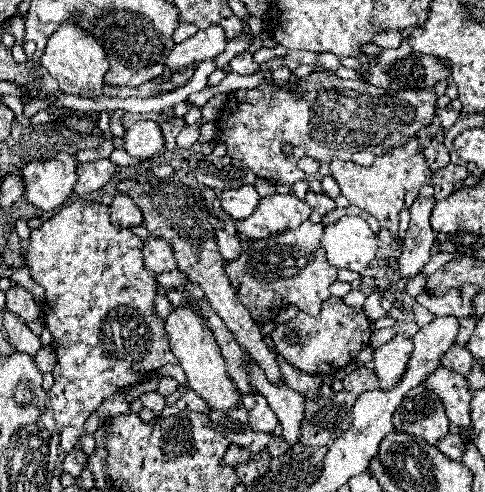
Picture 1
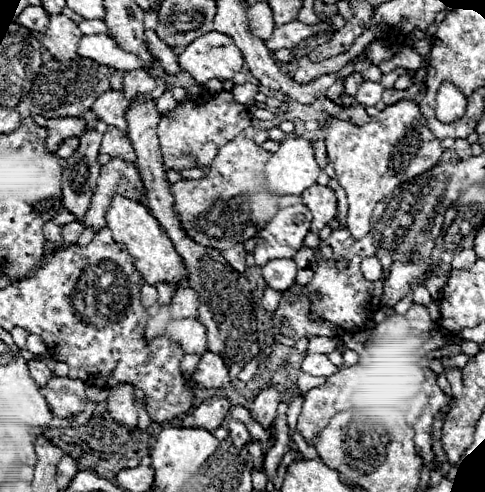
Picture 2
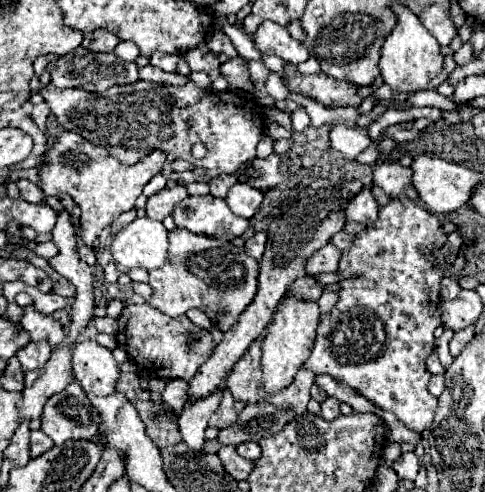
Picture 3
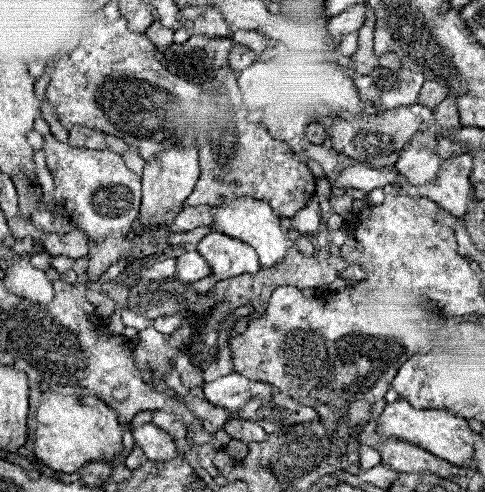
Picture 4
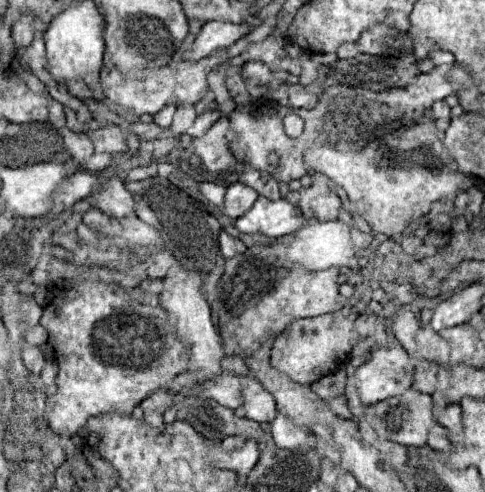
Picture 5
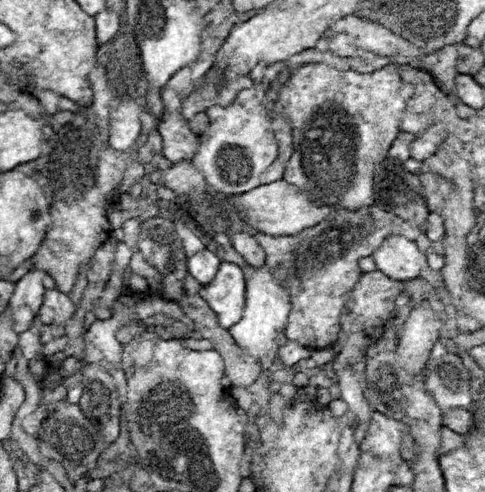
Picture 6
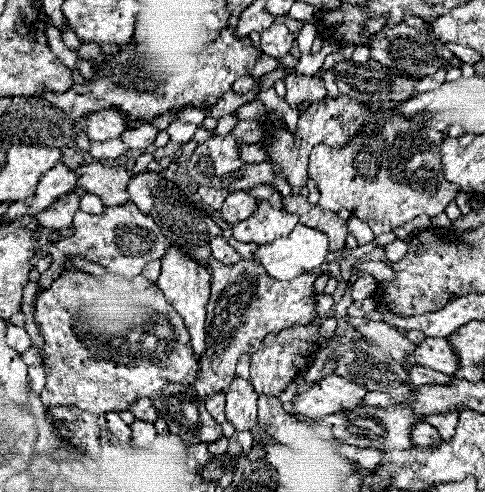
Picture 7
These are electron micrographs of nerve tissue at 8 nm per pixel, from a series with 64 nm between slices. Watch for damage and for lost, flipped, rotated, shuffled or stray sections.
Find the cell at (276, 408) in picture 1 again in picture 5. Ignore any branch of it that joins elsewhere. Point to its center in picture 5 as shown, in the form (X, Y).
(286, 435)

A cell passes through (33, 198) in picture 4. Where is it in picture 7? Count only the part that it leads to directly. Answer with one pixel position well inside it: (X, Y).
(4, 274)

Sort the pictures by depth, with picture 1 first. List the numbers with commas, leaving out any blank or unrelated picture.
1, 3, 2, 5, 7, 6, 4

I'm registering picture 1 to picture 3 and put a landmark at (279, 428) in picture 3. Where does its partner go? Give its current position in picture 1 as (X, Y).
(205, 428)

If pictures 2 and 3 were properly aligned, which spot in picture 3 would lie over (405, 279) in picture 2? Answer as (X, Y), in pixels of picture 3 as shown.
(182, 90)

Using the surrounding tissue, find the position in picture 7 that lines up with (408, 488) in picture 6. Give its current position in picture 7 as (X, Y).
(480, 378)

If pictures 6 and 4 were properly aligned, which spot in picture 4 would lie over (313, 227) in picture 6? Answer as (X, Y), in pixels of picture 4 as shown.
(200, 150)

